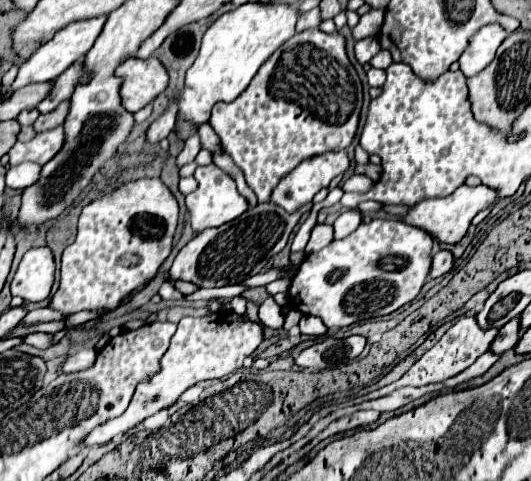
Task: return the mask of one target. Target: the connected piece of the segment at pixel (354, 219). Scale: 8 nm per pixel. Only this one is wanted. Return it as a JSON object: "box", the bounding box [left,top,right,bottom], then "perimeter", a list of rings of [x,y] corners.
{"box":[334,208,362,238],"perimeter":[[[358,208],[342,212],[334,222],[334,236],[346,238],[350,232],[354,232],[362,224],[362,212]]]}

